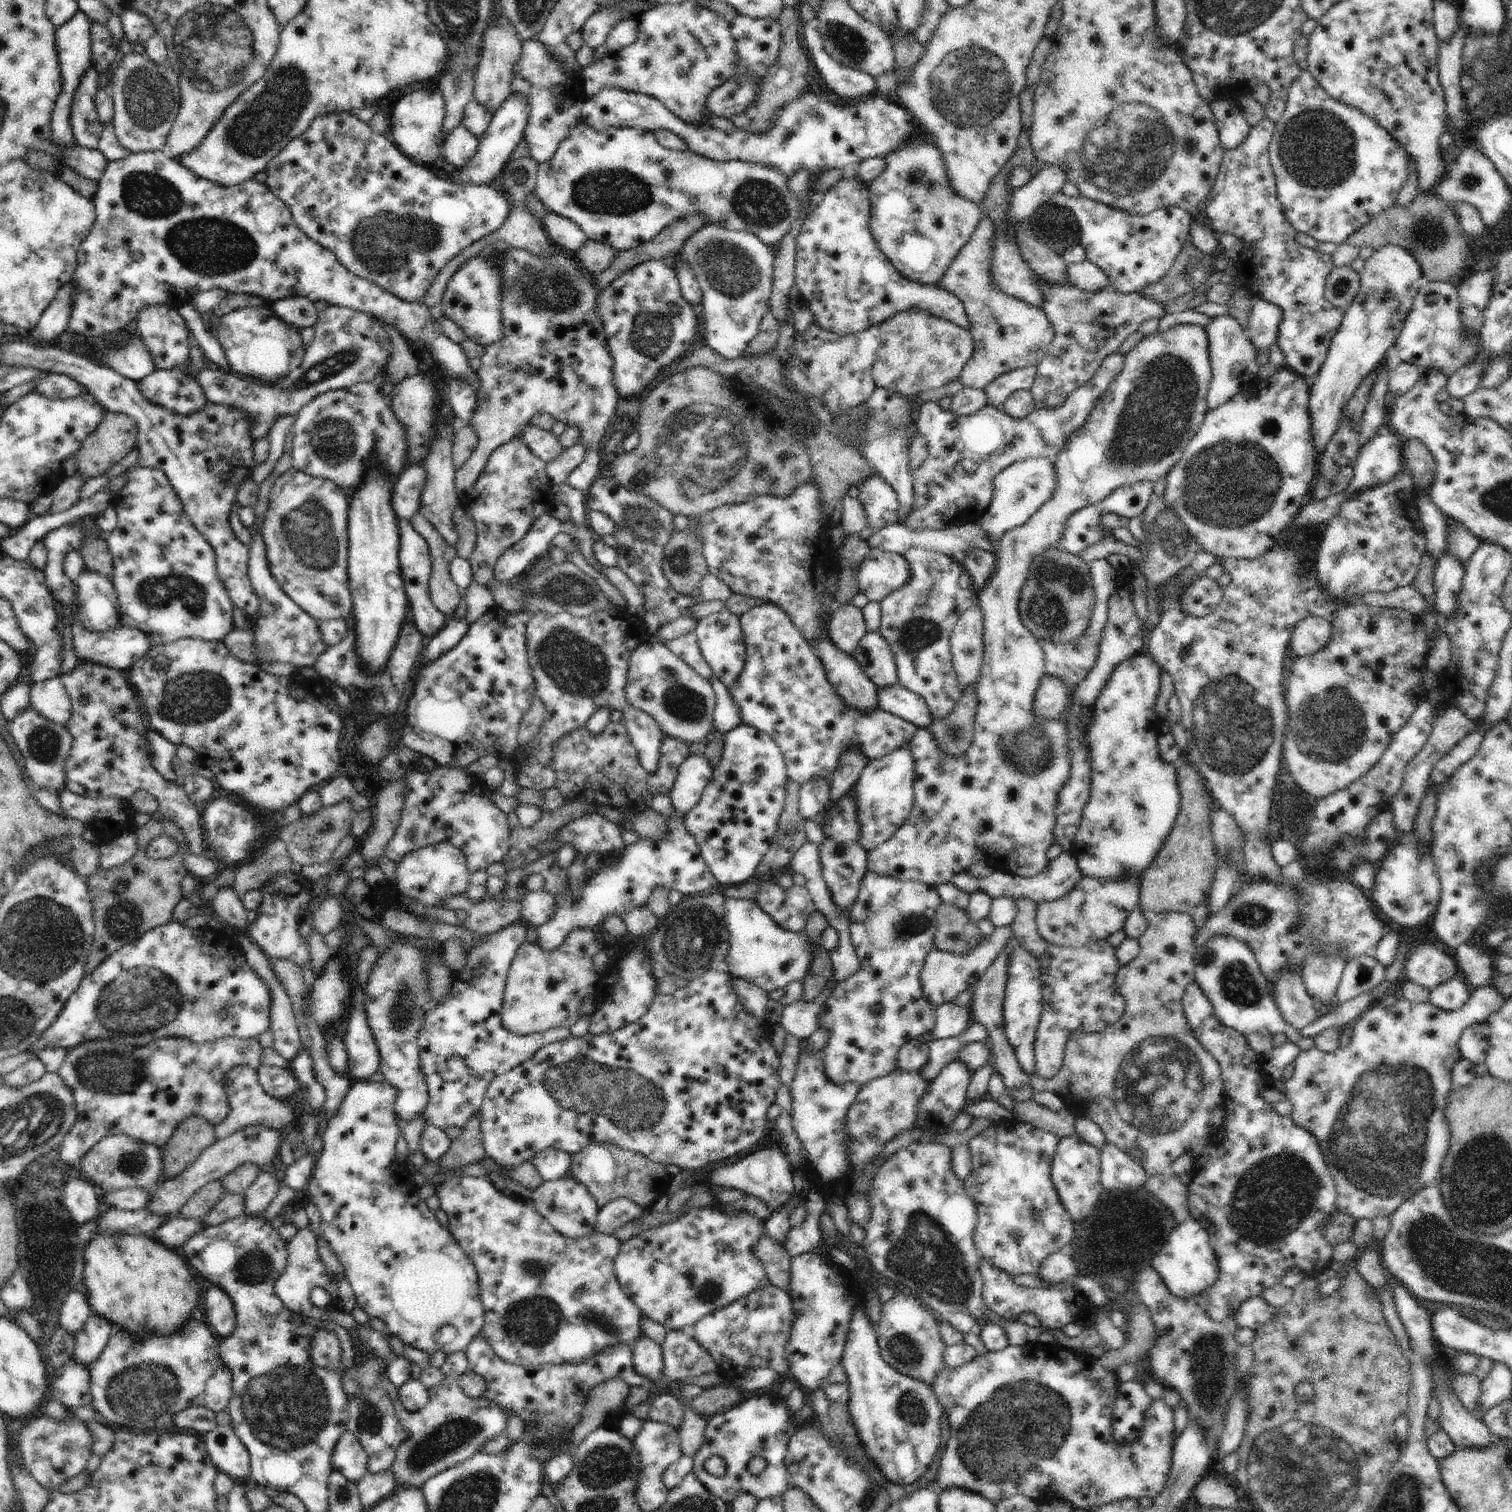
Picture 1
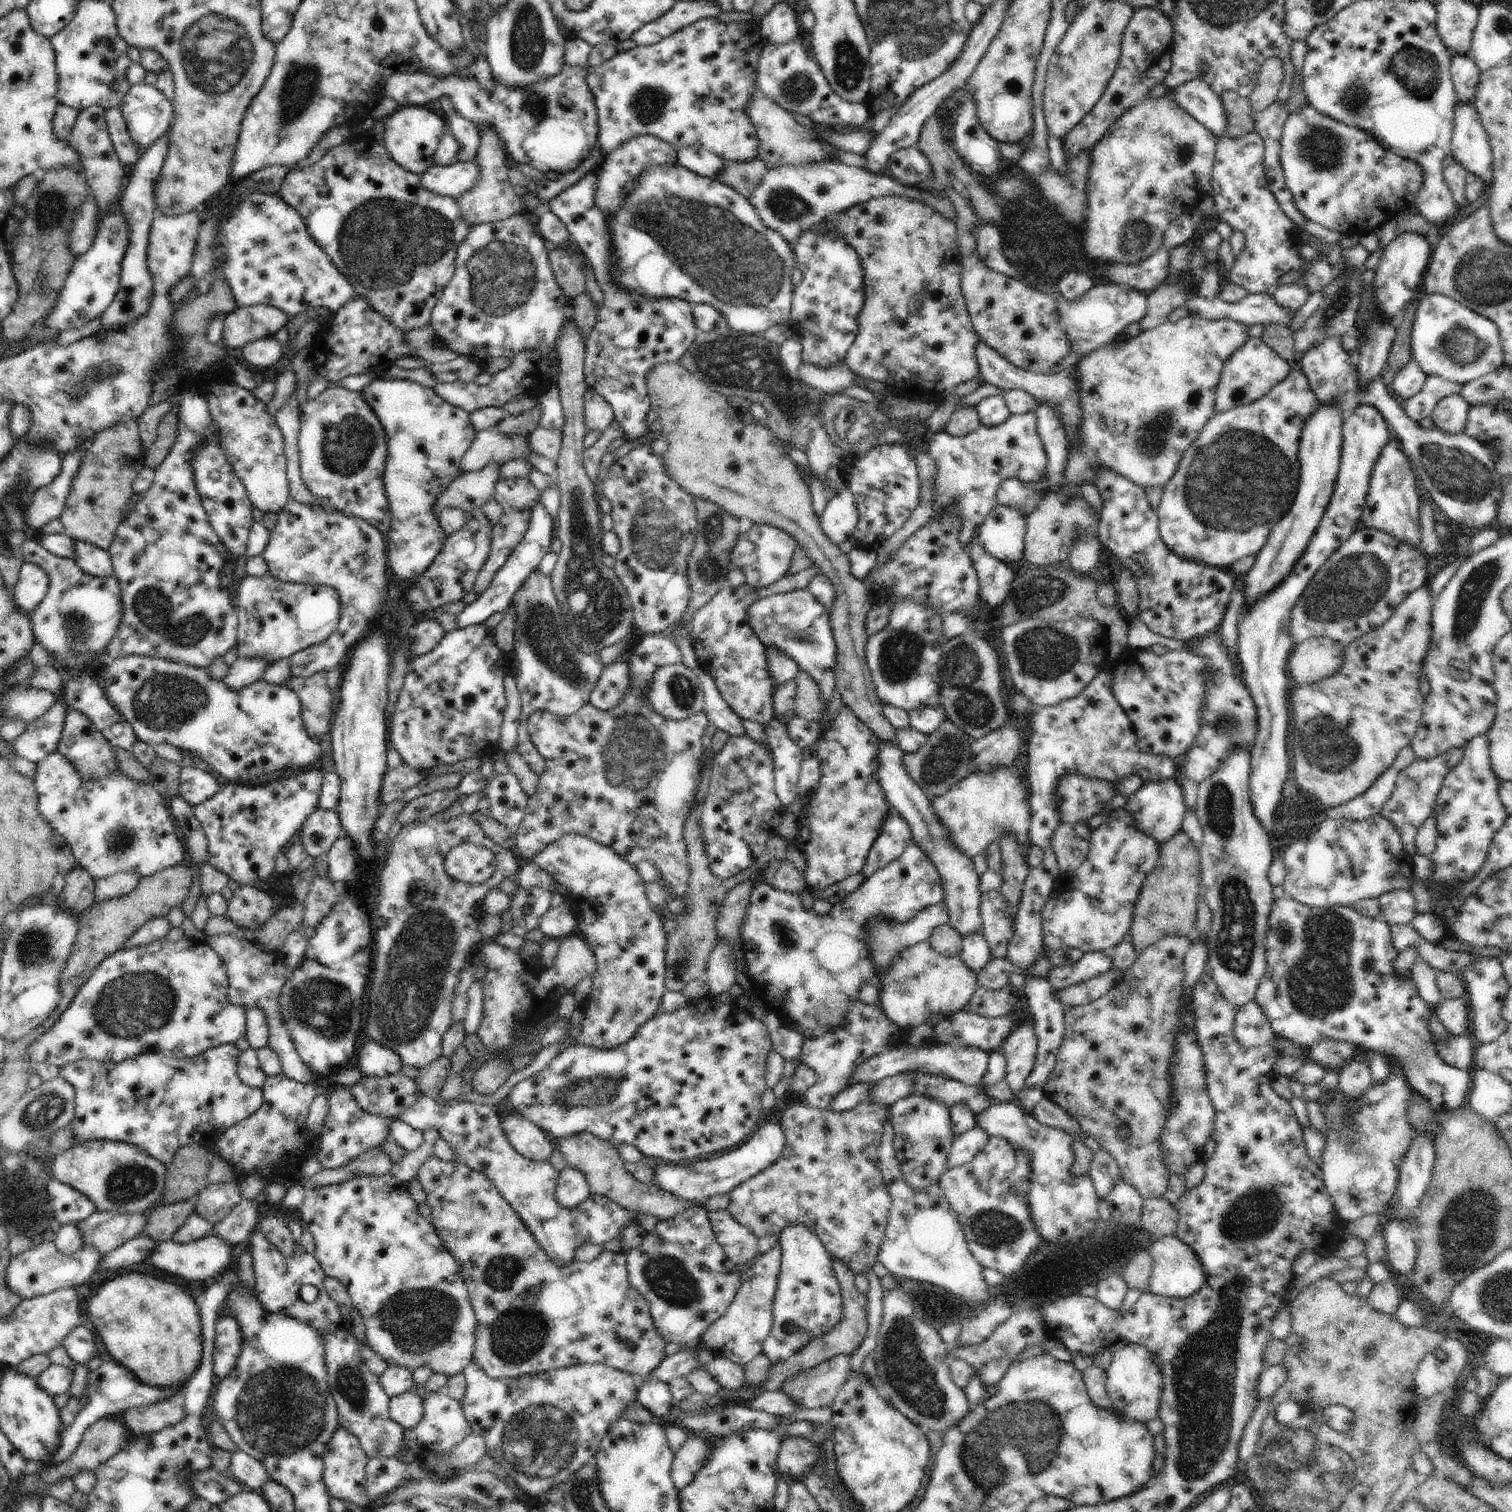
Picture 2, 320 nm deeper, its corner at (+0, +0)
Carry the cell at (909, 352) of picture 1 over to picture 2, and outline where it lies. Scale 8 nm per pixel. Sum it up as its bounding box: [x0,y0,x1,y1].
[810,197,981,401]

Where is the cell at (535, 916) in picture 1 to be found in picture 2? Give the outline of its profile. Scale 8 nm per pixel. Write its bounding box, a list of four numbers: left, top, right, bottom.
[538,902,577,940]

